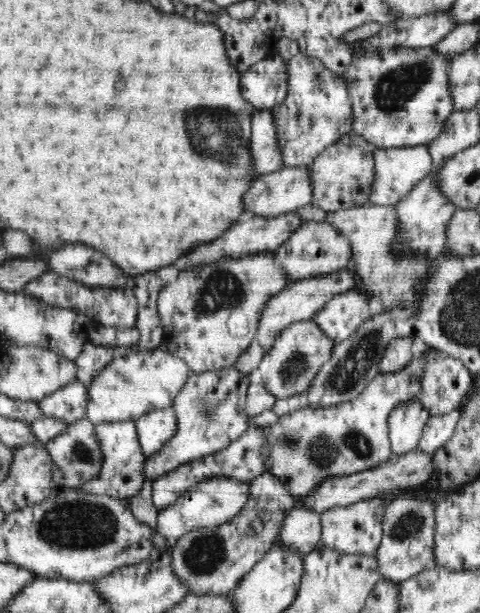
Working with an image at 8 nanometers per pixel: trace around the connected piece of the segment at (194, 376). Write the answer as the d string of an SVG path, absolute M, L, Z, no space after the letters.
M235 365L221 371L190 372L186 383L174 398L176 436L167 440L159 452L146 456L140 474L146 482L153 482L181 464L199 460L222 451L228 444L250 430L246 413L246 396L250 375L239 374Z

